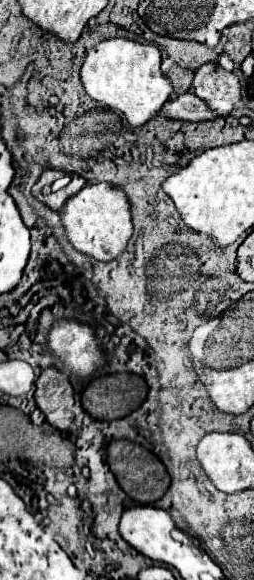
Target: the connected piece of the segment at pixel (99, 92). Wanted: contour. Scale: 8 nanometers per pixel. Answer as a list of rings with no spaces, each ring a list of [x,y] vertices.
[[[124,37],[100,41],[86,57],[80,69],[84,91],[94,101],[118,109],[130,127],[142,127],[170,99],[172,85],[160,73],[160,49],[150,43],[136,43]]]

